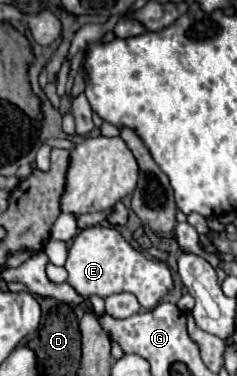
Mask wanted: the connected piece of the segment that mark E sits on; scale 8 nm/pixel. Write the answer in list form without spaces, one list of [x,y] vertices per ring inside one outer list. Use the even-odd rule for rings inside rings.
[[[92,226],[82,230],[70,244],[66,266],[68,284],[82,296],[98,294],[102,298],[118,292],[132,292],[142,308],[154,308],[162,296],[174,288],[168,262],[146,258],[114,226]]]

